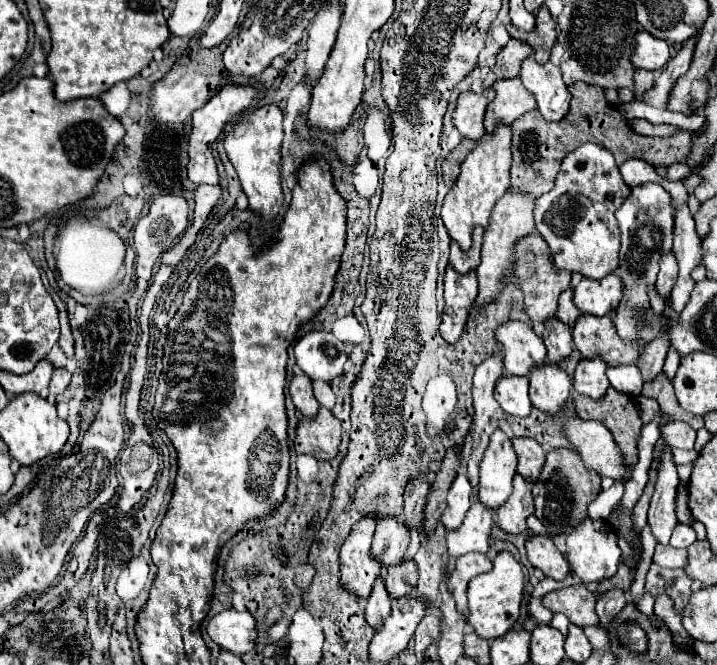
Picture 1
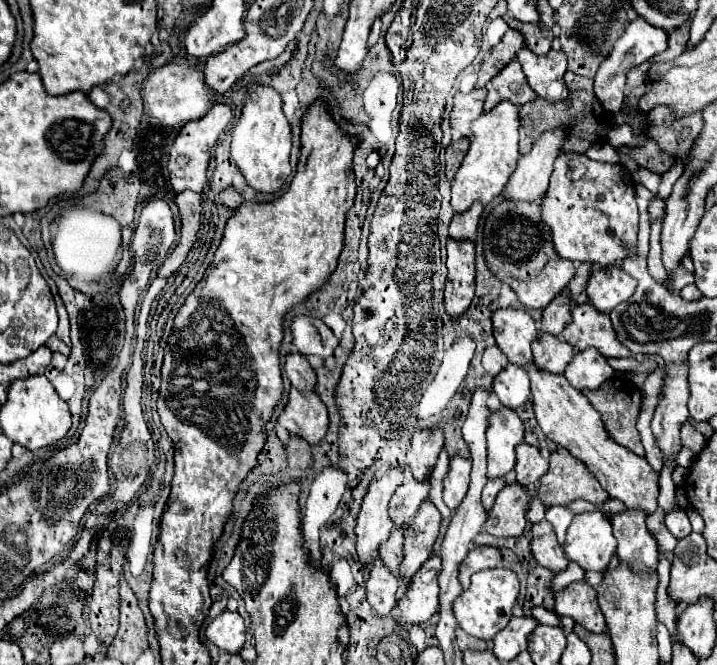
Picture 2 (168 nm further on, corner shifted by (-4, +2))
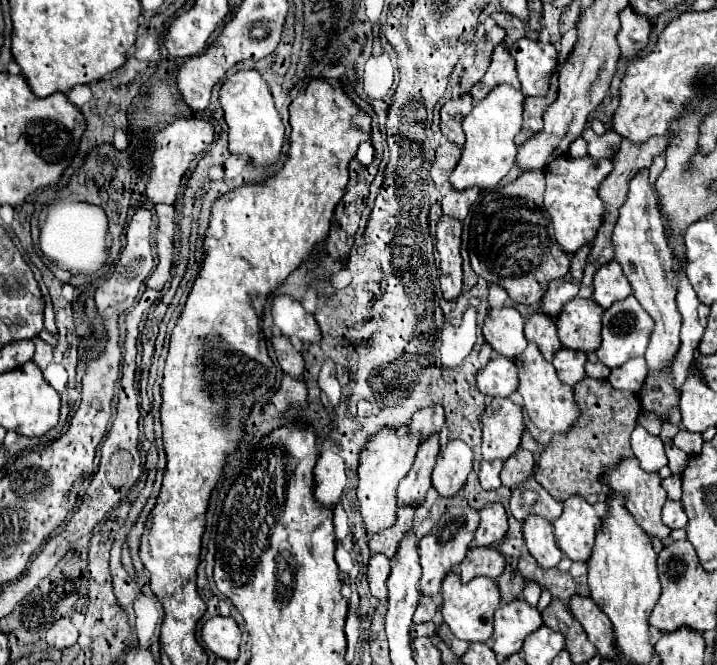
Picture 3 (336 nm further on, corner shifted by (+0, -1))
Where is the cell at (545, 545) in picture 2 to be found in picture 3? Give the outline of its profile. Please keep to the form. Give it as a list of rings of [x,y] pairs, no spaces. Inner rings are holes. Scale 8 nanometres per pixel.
[[[529,514],[523,520],[523,536],[531,556],[539,562],[541,568],[553,568],[563,558],[563,552],[555,544],[553,526],[549,520],[537,514]]]

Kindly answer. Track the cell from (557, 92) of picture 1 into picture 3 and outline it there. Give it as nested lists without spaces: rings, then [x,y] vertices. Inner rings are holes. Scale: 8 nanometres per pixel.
[[[521,38],[509,48],[509,52],[517,62],[521,92],[525,96],[545,96],[549,78],[557,70],[557,50],[553,44]]]

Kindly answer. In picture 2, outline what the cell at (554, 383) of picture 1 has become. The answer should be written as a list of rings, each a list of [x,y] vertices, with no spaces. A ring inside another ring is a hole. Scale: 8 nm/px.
[[[539,331],[539,341],[533,345],[533,361],[537,369],[549,375],[563,375],[573,359],[573,347],[559,337]]]

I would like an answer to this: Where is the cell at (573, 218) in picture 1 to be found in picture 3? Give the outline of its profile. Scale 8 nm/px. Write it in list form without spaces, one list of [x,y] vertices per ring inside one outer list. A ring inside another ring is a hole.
[[[559,156],[545,168],[545,208],[551,214],[555,238],[563,252],[569,256],[577,252],[583,244],[591,244],[599,224],[603,222],[603,202],[599,200],[599,184],[607,172],[611,172],[613,164],[607,158],[571,158]]]

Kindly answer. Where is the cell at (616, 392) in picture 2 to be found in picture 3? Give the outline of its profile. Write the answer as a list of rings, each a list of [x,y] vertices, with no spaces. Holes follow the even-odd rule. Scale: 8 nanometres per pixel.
[[[583,378],[573,386],[581,416],[565,436],[555,434],[543,450],[535,470],[535,480],[557,500],[563,502],[573,494],[583,496],[589,504],[607,500],[607,484],[603,482],[607,468],[615,468],[621,460],[633,458],[629,436],[637,424],[641,402],[633,392],[615,390],[607,380]]]

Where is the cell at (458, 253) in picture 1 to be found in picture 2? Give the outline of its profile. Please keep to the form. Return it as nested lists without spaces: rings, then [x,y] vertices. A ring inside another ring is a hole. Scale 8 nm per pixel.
[[[475,201],[475,205],[467,213],[463,213],[463,217],[453,217],[453,221],[449,225],[451,239],[455,239],[455,241],[475,241],[481,211],[483,211],[483,205],[479,205]]]

